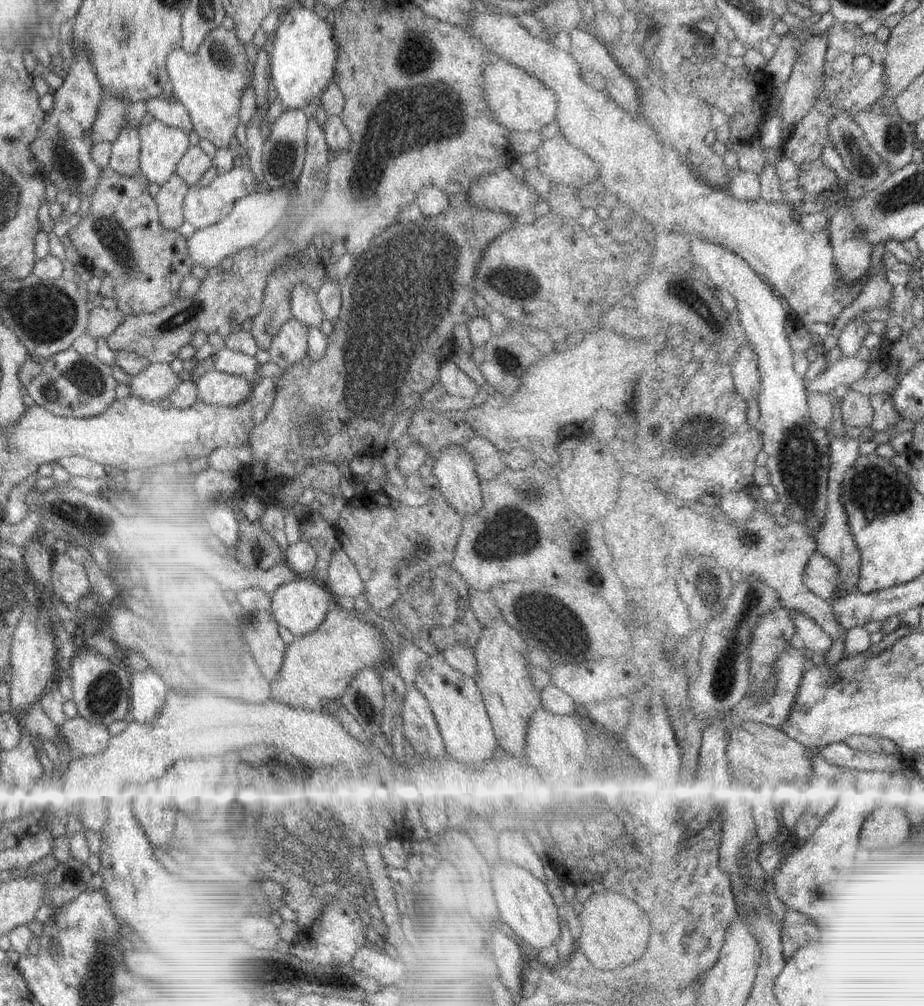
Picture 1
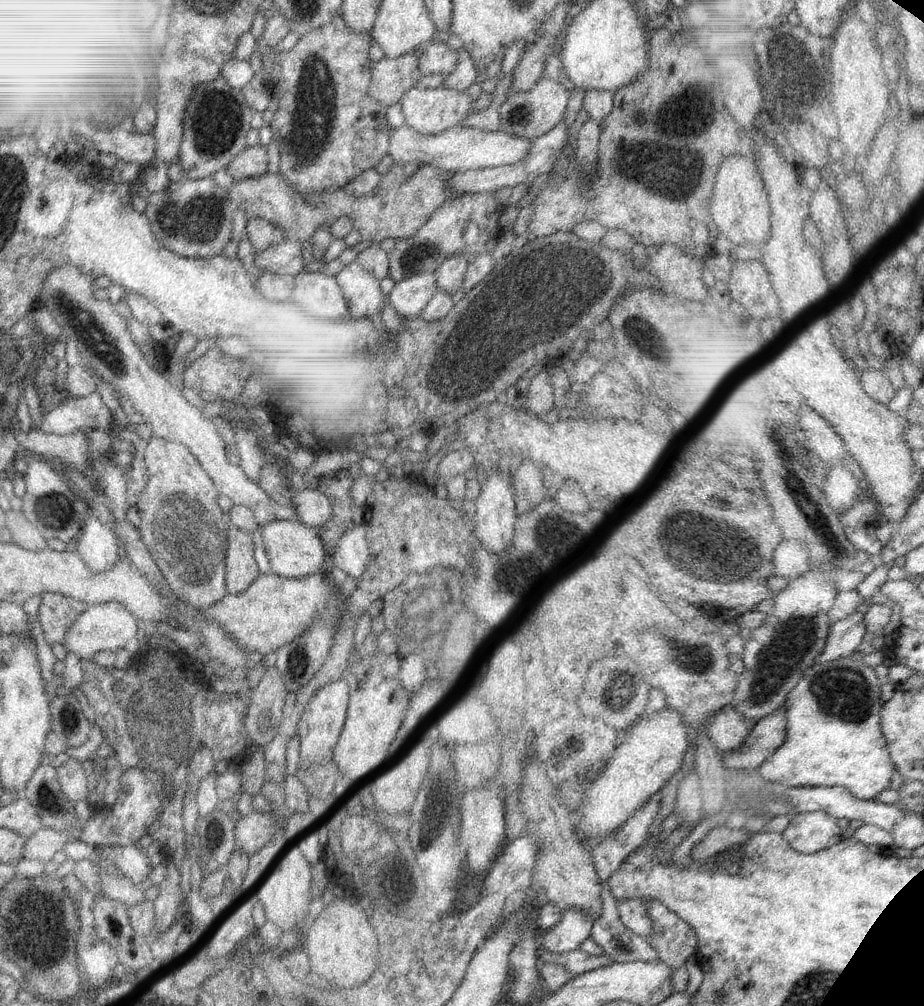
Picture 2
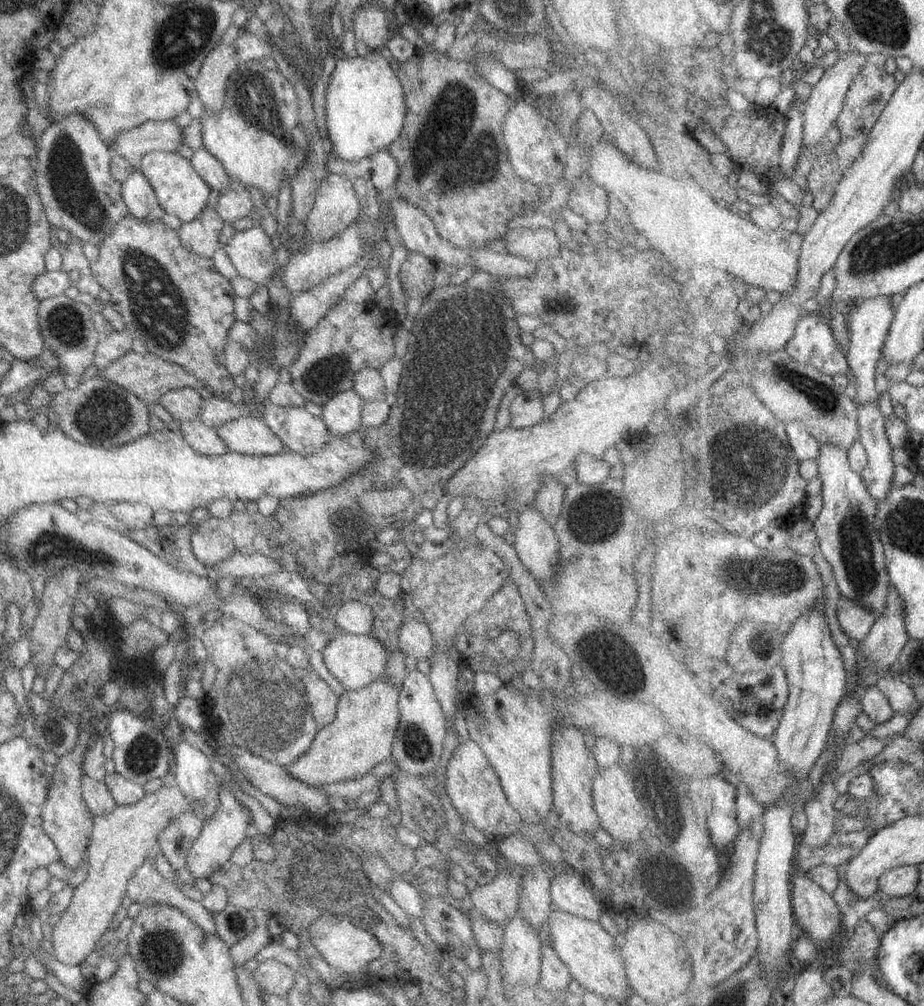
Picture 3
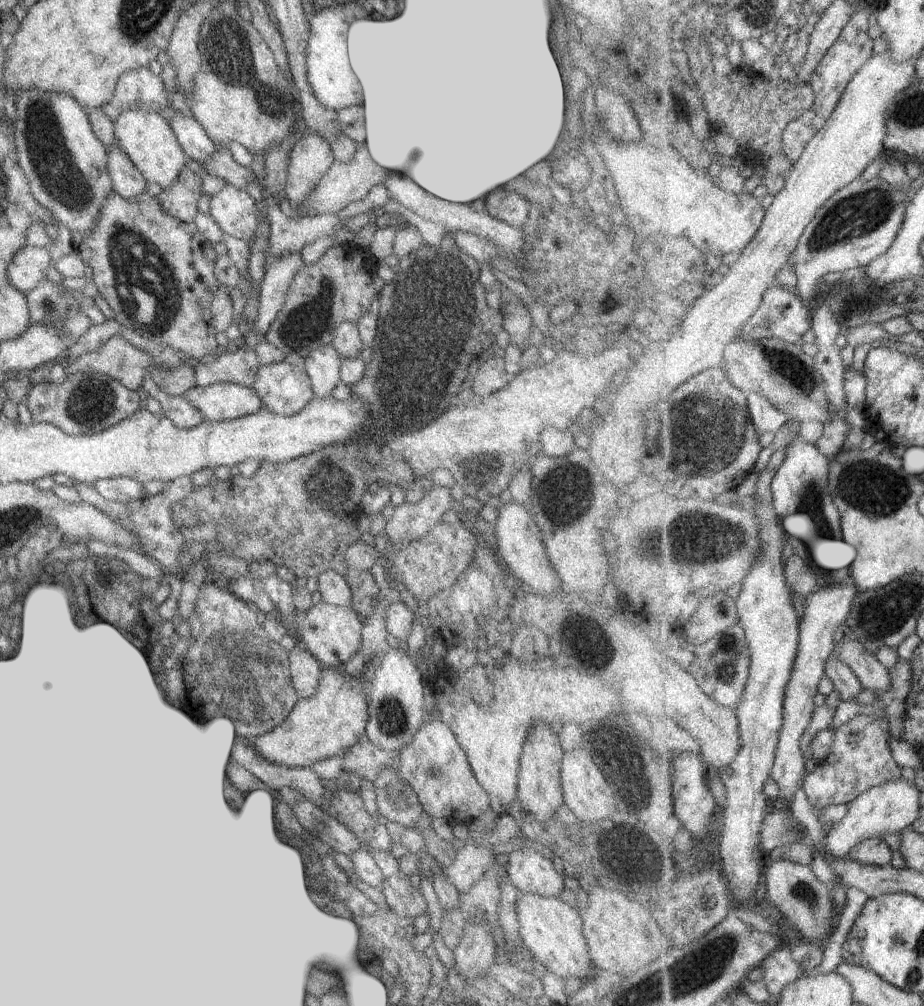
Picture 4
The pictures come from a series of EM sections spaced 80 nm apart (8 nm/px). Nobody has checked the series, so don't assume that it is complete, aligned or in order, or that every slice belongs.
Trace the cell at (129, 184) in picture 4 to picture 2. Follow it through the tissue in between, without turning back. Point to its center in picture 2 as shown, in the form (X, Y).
(360, 3)

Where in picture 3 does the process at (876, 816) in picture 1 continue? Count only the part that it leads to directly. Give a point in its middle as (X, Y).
(903, 880)

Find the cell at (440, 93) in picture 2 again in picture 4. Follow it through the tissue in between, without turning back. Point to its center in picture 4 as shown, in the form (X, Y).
(233, 211)

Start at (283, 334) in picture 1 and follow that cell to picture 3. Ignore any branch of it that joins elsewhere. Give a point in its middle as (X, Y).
(342, 412)

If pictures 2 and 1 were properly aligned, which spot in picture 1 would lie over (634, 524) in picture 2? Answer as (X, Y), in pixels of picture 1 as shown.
(641, 462)

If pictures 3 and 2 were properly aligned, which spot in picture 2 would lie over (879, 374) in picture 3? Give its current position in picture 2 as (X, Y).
(900, 564)

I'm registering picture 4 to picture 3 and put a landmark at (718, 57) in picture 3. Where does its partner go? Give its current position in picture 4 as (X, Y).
(705, 18)

